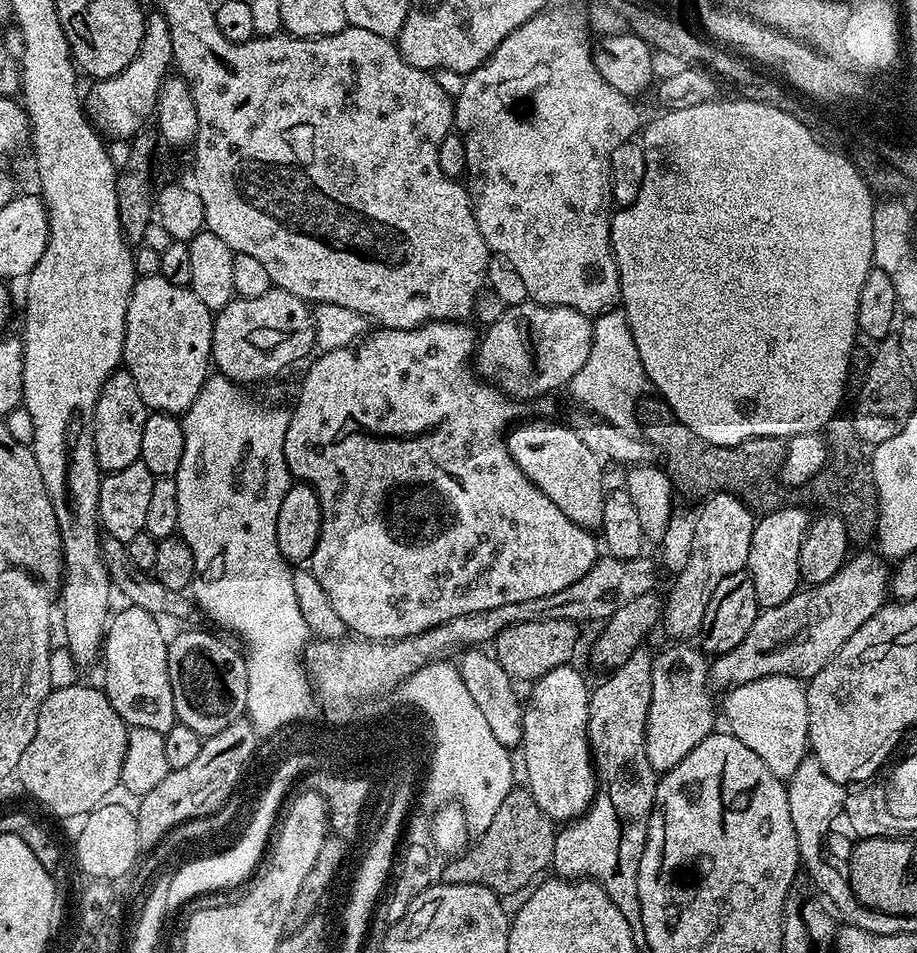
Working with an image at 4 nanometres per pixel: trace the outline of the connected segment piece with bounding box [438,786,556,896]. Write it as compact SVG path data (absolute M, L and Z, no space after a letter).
M520 786L513 787L495 811L490 826L481 831L480 841L449 859L452 861L446 863L441 872L439 869L439 879L445 884L482 885L499 896L514 894L526 885L529 887L542 874L542 870L549 869L555 833L553 823L542 814L532 793Z

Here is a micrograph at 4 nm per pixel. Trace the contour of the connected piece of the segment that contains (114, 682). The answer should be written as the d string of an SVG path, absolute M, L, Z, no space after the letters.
M130 608L109 619L102 641L102 690L125 724L165 733L178 721L168 673L168 640L160 624L157 617L138 608Z

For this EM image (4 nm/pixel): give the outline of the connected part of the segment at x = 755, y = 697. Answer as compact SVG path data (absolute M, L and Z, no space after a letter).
M763 676L754 682L740 684L737 688L727 689L722 716L728 719L727 731L732 733L738 742L750 746L766 766L770 766L771 773L776 777L787 780L805 757L809 755L808 747L808 707L806 706L806 688L794 676Z

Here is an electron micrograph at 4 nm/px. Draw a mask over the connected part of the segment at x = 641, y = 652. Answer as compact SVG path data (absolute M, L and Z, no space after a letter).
M647 647L636 648L626 662L617 668L611 669L609 678L605 684L600 684L597 688L591 689L588 698L588 746L592 749L592 763L595 768L608 768L608 790L610 796L616 804L616 808L640 822L644 816L644 808L651 808L648 802L654 802L656 788L646 788L646 786L656 786L658 773L652 769L650 762L646 758L644 749L644 735L646 734L646 722L650 714L650 698L652 697L652 658L653 653L647 652Z

